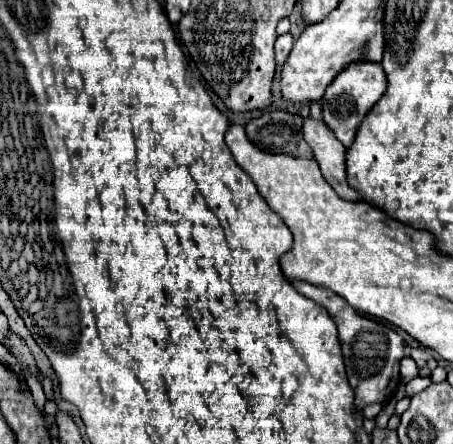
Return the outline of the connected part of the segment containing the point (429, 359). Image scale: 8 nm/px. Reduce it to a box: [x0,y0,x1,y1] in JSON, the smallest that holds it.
[411,348,437,370]

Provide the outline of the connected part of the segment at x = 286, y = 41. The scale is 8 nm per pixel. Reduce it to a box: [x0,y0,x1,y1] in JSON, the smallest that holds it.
[275,34,293,64]

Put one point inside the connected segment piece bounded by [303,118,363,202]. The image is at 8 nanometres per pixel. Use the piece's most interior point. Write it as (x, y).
(330, 154)

